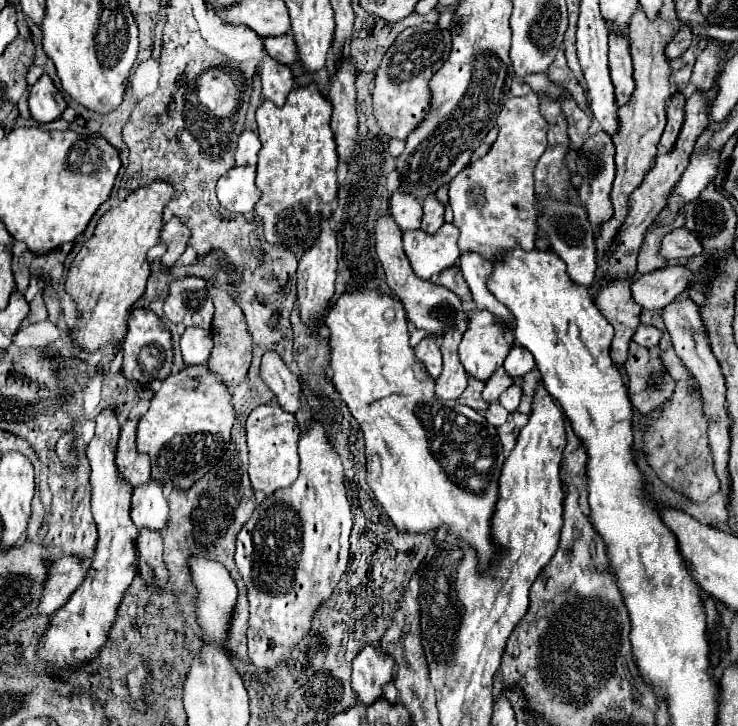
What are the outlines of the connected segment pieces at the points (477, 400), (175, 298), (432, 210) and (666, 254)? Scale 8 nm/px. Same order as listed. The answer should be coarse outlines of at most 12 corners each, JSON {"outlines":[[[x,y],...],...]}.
{"outlines":[[[468,378],[468,388],[458,398],[474,410],[486,410],[484,382]],[[174,280],[164,300],[172,322],[210,330],[206,280]],[[430,194],[422,200],[420,228],[432,234],[444,222],[444,204]],[[674,228],[660,242],[668,262],[702,252],[686,228]]]}

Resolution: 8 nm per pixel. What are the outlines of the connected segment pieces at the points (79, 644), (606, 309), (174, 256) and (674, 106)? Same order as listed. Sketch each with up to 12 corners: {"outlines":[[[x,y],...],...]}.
{"outlines":[[[96,416],[86,448],[98,546],[52,616],[38,666],[96,656],[138,572],[136,422]],[[612,282],[594,298],[614,326],[612,360],[626,362],[640,324],[632,282]],[[176,216],[164,224],[160,240],[168,244],[162,256],[172,266],[184,254],[190,230]],[[682,92],[672,94],[668,124],[660,138],[664,150],[674,146],[684,122]]]}

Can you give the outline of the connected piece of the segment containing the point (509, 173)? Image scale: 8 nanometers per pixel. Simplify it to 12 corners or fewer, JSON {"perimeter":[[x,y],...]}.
{"perimeter":[[510,98],[490,152],[450,182],[458,248],[534,250],[548,124]]}

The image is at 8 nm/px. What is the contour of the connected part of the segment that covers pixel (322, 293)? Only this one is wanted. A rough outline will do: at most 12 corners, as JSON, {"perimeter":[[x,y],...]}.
{"perimeter":[[336,234],[320,236],[298,264],[300,318],[326,314],[336,280]]}

